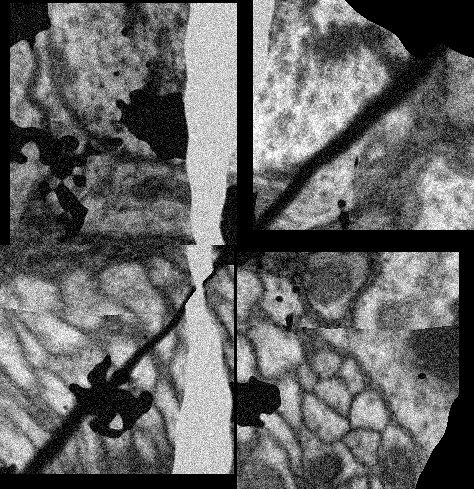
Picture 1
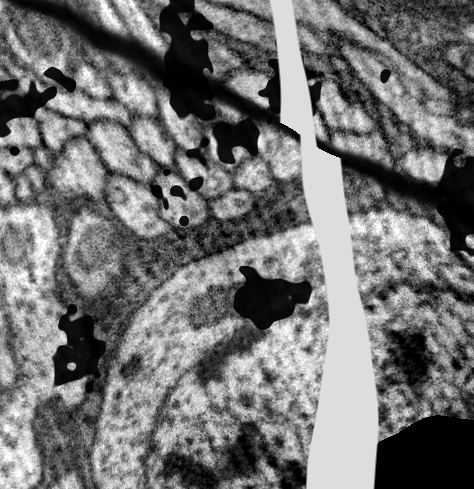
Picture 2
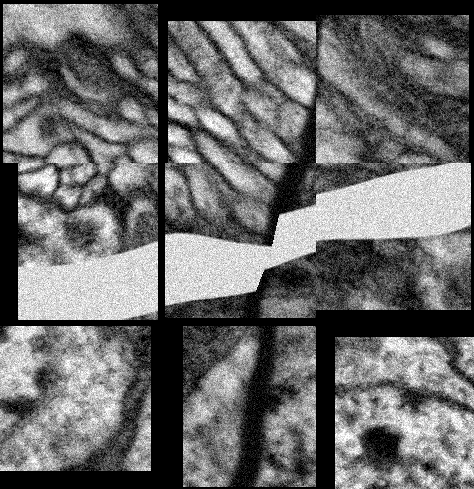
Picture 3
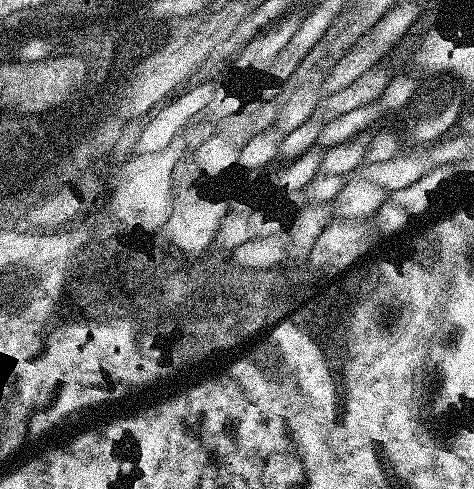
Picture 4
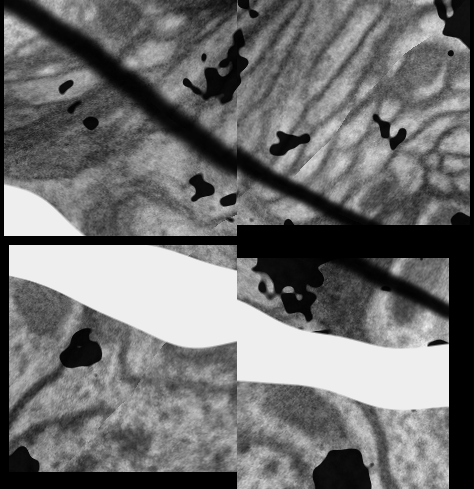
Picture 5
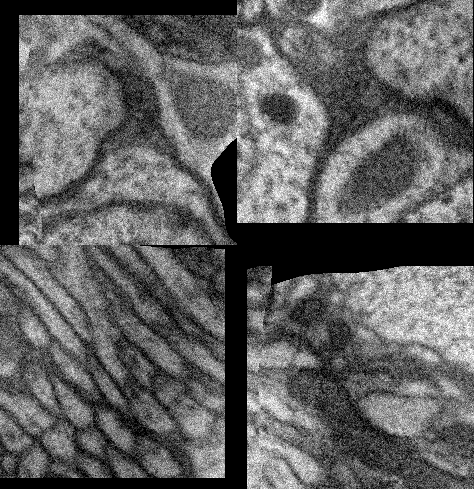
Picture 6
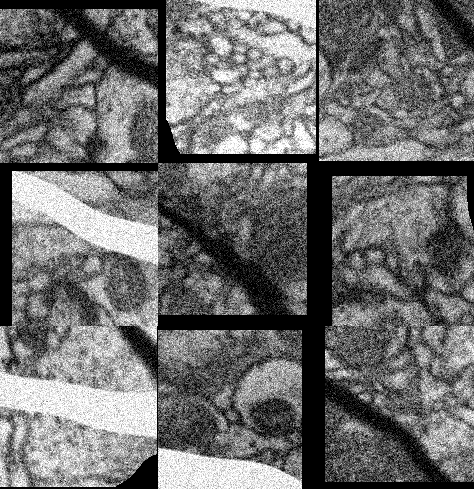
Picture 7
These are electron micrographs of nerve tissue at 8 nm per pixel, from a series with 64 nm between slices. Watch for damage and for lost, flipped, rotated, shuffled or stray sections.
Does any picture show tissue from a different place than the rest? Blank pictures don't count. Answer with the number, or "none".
7

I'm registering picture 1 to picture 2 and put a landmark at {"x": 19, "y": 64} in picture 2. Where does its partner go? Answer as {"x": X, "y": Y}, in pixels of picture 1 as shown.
{"x": 298, "y": 479}

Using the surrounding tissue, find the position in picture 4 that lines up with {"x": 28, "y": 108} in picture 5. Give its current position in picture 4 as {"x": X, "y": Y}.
{"x": 30, "y": 117}

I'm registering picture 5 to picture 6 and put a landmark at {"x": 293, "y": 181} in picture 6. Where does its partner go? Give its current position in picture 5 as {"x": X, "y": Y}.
{"x": 397, "y": 439}

